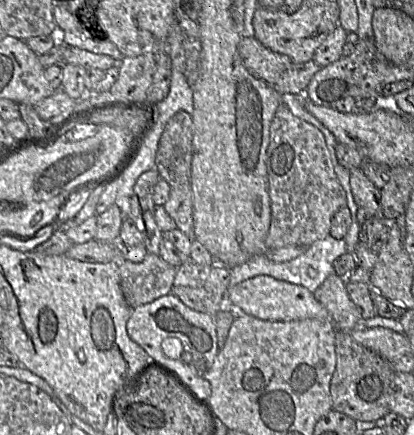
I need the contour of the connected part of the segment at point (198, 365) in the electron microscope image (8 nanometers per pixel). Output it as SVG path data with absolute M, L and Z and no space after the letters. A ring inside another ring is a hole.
M170 293L134 308L126 323L126 331L130 339L138 344L151 360L156 360L173 369L199 397L210 397L211 385L203 376L219 352L213 316L190 309ZM168 337L177 338L182 342L184 351L192 355L192 363L171 359L163 353L161 344Z

